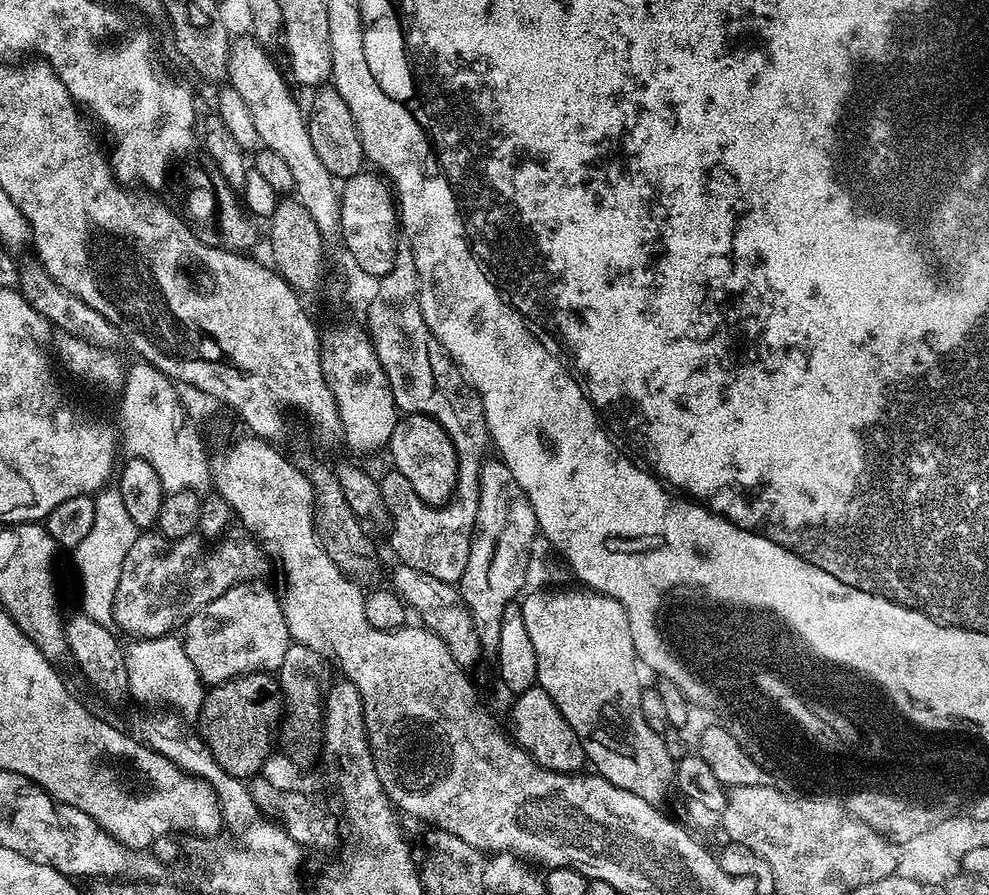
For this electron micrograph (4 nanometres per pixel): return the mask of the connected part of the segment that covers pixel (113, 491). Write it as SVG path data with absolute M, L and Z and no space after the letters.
M105 487L95 493L94 526L90 526L90 534L78 542L74 549L76 556L76 572L80 575L80 604L83 615L94 618L98 626L112 628L112 606L114 590L118 588L118 578L122 574L122 562L126 562L126 550L134 546L138 530L134 522L130 522L130 514L126 514L126 506L122 506L122 494L115 487Z

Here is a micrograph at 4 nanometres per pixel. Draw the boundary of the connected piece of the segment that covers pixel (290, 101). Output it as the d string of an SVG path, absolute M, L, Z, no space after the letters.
M244 34L231 41L228 46L228 75L227 83L238 94L242 94L250 115L254 117L254 127L258 130L258 138L263 147L274 150L286 161L290 174L294 174L294 198L306 210L310 210L310 218L325 234L335 233L340 226L340 193L337 181L322 166L314 145L310 142L310 130L306 119L305 109L300 108L298 101L292 97L288 84L282 73L276 69L269 53L251 35Z

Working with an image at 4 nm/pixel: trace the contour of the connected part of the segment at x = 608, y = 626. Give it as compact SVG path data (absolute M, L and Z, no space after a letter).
M591 590L580 591L584 592L529 591L519 601L530 642L534 645L534 658L538 658L536 683L550 694L562 718L570 722L578 734L578 742L582 742L587 763L593 764L599 775L622 790L630 790L630 794L638 794L638 798L646 798L646 802L663 805L668 791L672 792L674 788L677 761L668 753L663 738L655 732L654 724L643 716L642 683L636 673L638 657L628 614L614 598Z

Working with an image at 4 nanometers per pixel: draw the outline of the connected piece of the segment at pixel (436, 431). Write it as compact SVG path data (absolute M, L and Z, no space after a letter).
M401 415L394 426L394 434L390 434L386 452L392 455L394 468L414 486L414 491L418 498L422 498L422 502L443 506L452 499L456 491L458 462L452 439L438 422L428 416Z

